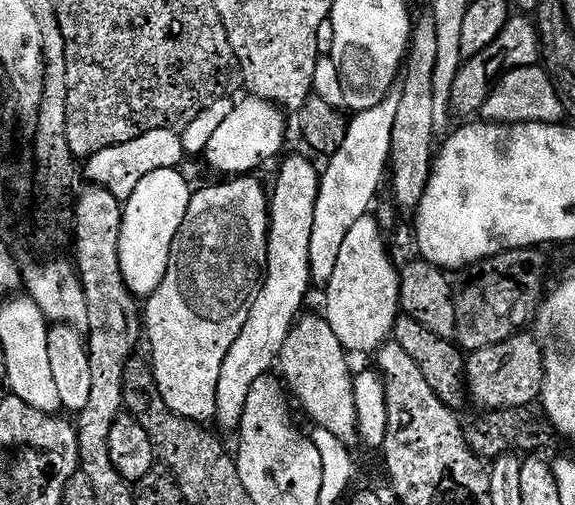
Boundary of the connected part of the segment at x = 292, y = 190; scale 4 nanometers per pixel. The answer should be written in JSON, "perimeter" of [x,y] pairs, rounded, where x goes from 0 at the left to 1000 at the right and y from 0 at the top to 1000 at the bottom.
{"perimeter":[[[506,309],[485,333],[485,350],[478,356],[478,380],[468,388],[468,457],[464,461],[464,545],[457,549],[457,572],[440,598],[440,614],[433,614],[433,630],[426,646],[419,646],[419,661],[412,661],[412,677],[398,685],[398,701],[391,701],[391,717],[384,725],[384,749],[377,749],[377,812],[374,832],[391,853],[407,857],[426,818],[426,796],[431,794],[433,764],[456,743],[470,739],[480,727],[482,707],[496,677],[497,661],[513,644],[529,616],[527,592],[534,576],[544,570],[541,552],[541,521],[537,519],[537,471],[544,463],[544,416],[551,408],[555,382],[557,335],[546,333],[527,309]]]}

